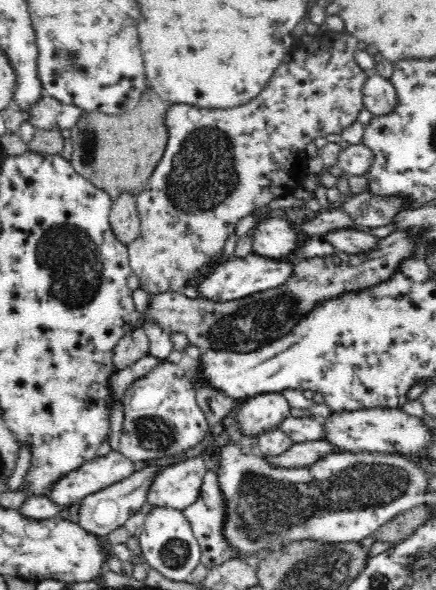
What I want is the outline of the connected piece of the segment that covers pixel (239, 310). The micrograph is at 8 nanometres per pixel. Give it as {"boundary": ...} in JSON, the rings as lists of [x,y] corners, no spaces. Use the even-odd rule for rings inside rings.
{"boundary":[[[395,231],[384,239],[379,239],[377,247],[365,253],[335,251],[326,257],[303,259],[295,264],[292,277],[282,285],[234,301],[210,301],[202,295],[189,298],[182,291],[166,291],[153,295],[145,311],[145,319],[155,321],[170,335],[186,335],[188,343],[202,352],[214,348],[248,353],[284,338],[320,301],[332,299],[344,291],[358,291],[387,281],[399,269],[399,264],[414,252],[413,237],[408,233]]]}

